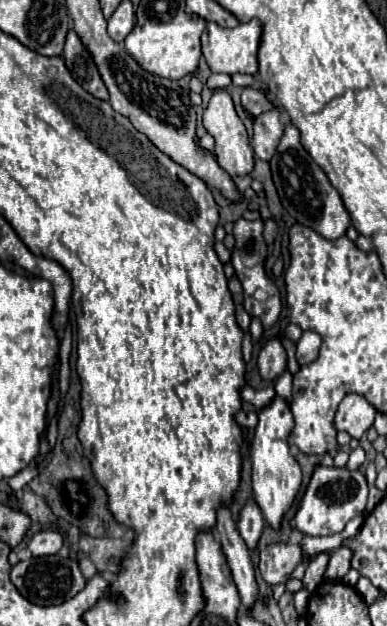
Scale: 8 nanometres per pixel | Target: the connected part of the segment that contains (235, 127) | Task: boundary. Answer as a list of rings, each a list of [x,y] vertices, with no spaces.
[[[223,90],[213,92],[211,102],[209,102],[205,116],[203,116],[203,126],[215,138],[215,158],[217,158],[219,166],[229,176],[249,176],[253,170],[253,150],[249,146],[247,130],[245,130],[243,122],[239,120],[235,106],[233,106],[233,100],[227,92],[223,92]]]

